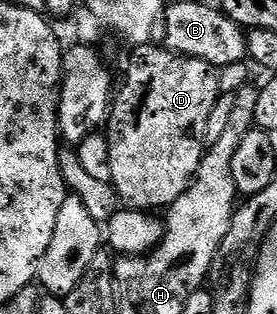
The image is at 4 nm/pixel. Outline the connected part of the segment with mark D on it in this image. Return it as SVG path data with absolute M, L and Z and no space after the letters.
M146 44L132 51L129 67L125 70L125 83L121 91L116 91L107 118L111 182L120 205L130 210L157 212L160 206L168 208L175 200L179 200L179 196L183 196L201 167L203 151L206 149L207 116L211 116L211 108L215 108L222 95L218 71L212 64L198 58L185 58L157 46Z

